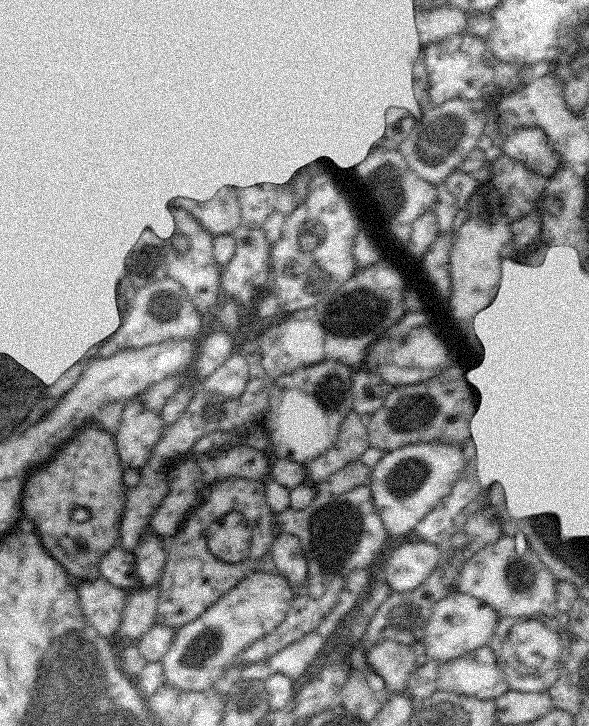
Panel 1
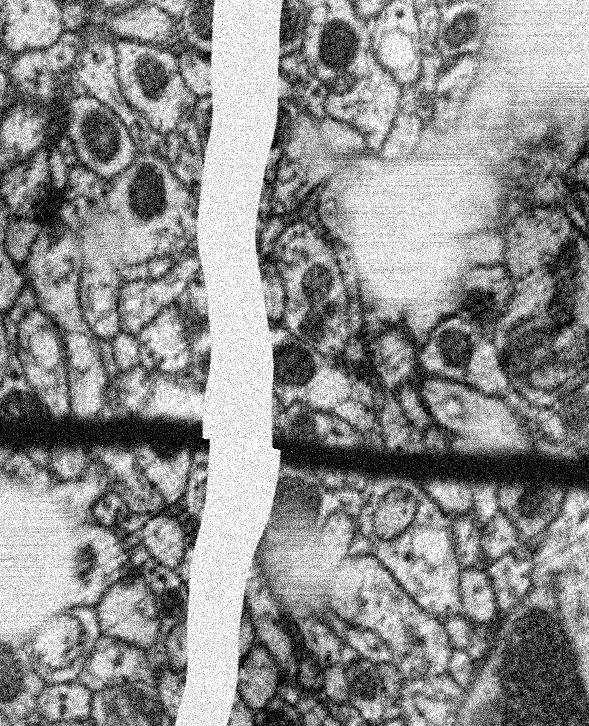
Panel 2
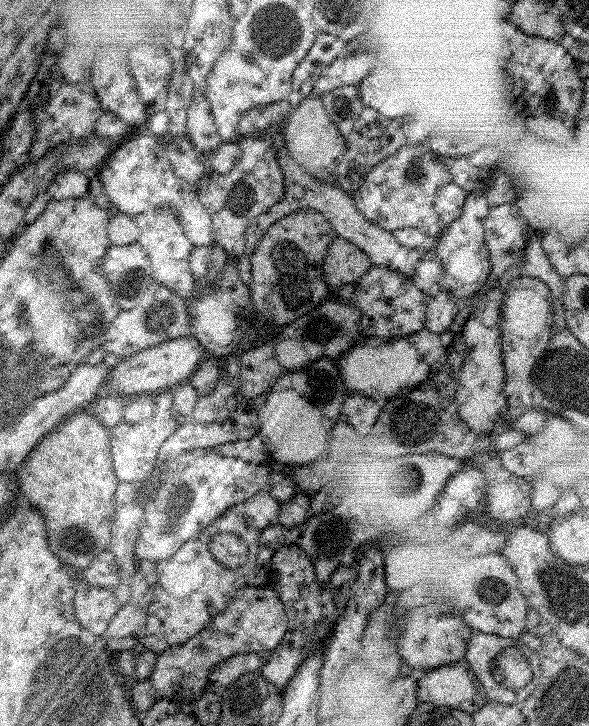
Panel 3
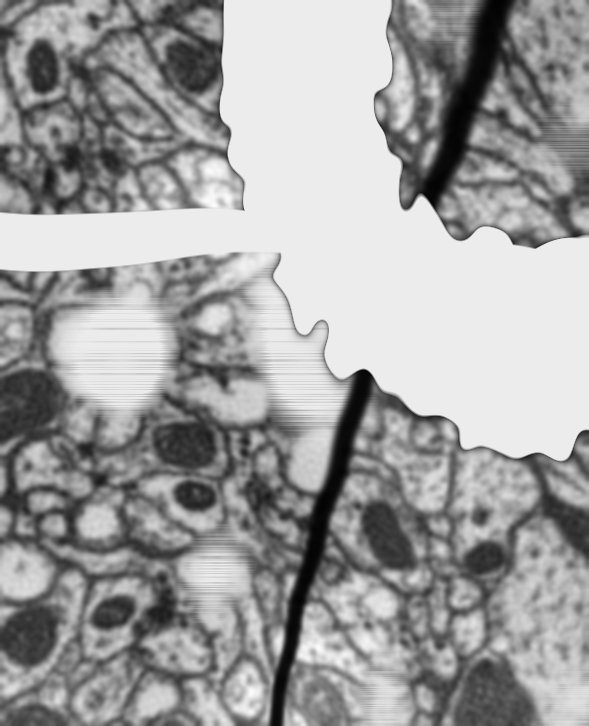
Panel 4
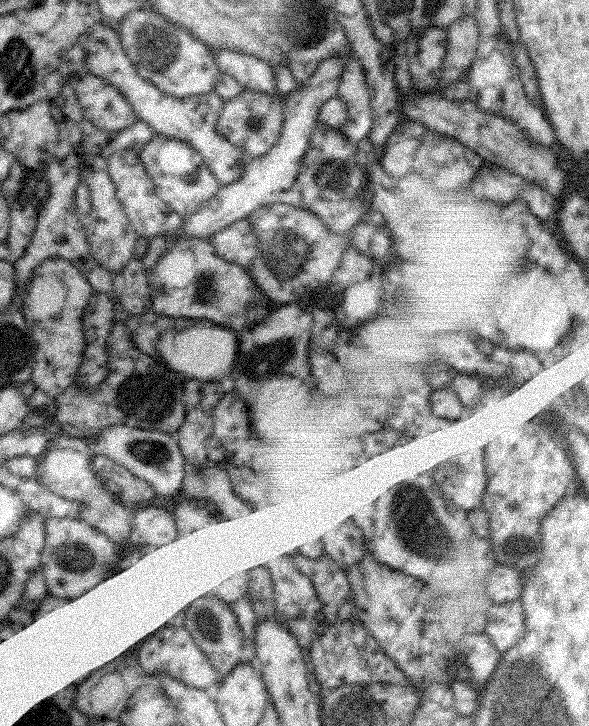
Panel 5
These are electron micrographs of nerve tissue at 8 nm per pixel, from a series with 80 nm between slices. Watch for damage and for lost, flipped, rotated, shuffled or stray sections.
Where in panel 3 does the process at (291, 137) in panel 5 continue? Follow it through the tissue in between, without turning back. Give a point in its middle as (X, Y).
(424, 268)

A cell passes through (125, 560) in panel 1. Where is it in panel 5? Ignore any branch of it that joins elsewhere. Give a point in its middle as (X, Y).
(503, 584)

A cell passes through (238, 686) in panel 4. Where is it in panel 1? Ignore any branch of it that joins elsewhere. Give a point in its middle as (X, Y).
(363, 695)

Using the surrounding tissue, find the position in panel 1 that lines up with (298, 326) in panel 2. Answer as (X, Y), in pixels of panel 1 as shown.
(338, 276)

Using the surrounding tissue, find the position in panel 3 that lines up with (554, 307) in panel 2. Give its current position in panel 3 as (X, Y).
(58, 281)

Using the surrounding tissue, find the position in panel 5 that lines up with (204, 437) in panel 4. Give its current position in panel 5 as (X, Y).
(170, 391)

